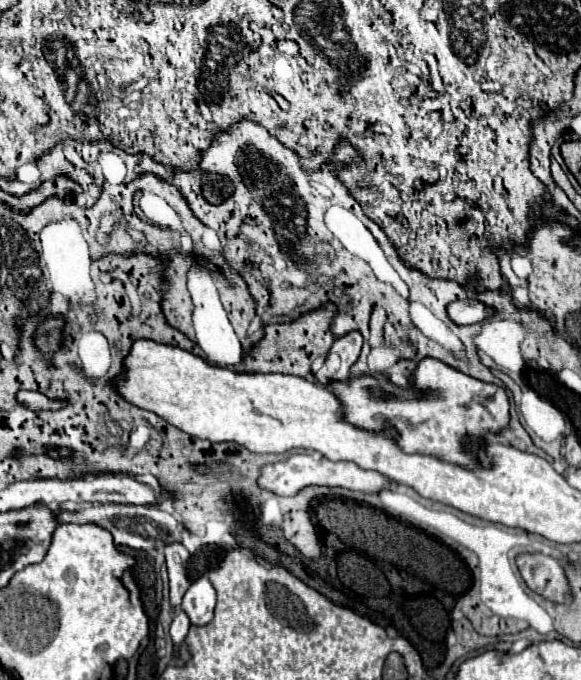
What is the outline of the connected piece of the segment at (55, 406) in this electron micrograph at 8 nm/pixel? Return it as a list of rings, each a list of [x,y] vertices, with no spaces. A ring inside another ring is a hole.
[[[18,390],[16,392],[16,402],[22,404],[24,408],[32,412],[40,410],[62,410],[68,406],[68,400],[64,398],[48,398],[46,394],[40,394],[36,390]]]

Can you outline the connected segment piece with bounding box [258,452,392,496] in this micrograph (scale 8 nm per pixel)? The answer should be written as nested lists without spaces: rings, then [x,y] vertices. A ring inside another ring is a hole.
[[[314,452],[314,454],[294,454],[284,462],[276,462],[276,464],[268,464],[262,470],[262,476],[258,478],[258,484],[270,492],[276,492],[280,496],[292,496],[296,494],[300,488],[310,486],[310,484],[318,484],[318,486],[340,486],[340,488],[348,488],[348,490],[360,490],[360,492],[382,492],[386,488],[390,488],[392,480],[388,480],[384,474],[378,474],[374,470],[364,470],[354,462],[334,462],[324,458],[322,454]]]

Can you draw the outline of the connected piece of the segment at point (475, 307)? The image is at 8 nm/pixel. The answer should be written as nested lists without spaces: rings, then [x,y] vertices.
[[[456,300],[446,306],[446,314],[454,324],[468,326],[468,324],[478,324],[484,318],[492,316],[494,308],[480,300]]]

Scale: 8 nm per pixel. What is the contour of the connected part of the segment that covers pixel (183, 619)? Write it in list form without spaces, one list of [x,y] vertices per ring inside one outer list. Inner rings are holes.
[[[176,610],[176,616],[174,616],[174,622],[170,626],[170,636],[172,636],[172,642],[178,646],[182,646],[186,634],[188,634],[188,628],[190,628],[190,618],[184,610]]]

